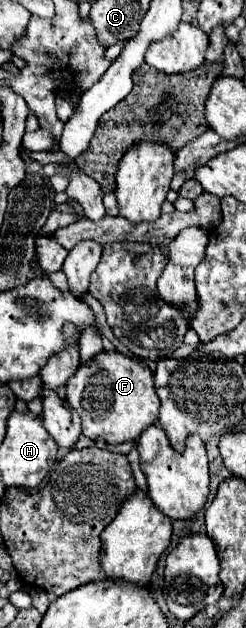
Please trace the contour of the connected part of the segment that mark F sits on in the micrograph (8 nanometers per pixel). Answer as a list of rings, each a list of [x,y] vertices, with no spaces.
[[[101,349],[93,359],[77,367],[77,375],[67,383],[67,403],[81,415],[83,435],[89,439],[103,439],[107,443],[135,441],[143,429],[155,425],[159,417],[159,399],[153,385],[151,369],[137,357],[127,357],[119,351]]]

